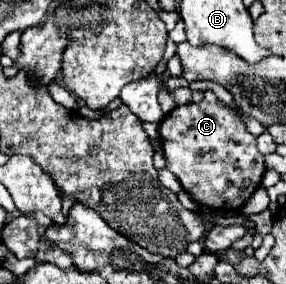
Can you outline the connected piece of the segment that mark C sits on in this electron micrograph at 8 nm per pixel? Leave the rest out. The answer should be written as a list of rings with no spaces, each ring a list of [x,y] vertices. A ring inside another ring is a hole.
[[[211,90],[199,104],[173,108],[159,124],[159,140],[171,170],[183,190],[201,206],[213,210],[237,210],[261,186],[265,158],[257,150],[257,138],[245,130],[239,116]]]

